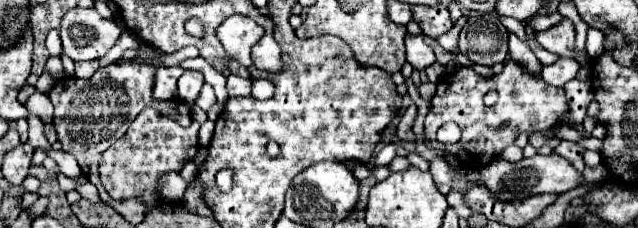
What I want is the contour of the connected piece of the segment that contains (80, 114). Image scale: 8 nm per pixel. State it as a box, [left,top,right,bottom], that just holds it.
[50,63,190,187]

